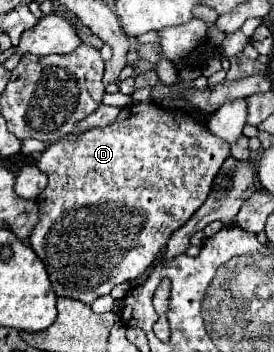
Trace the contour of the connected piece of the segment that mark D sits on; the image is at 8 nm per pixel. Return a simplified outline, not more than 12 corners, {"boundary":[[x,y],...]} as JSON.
{"boundary":[[155,102],[61,140],[29,244],[55,294],[141,276],[231,148]]}

